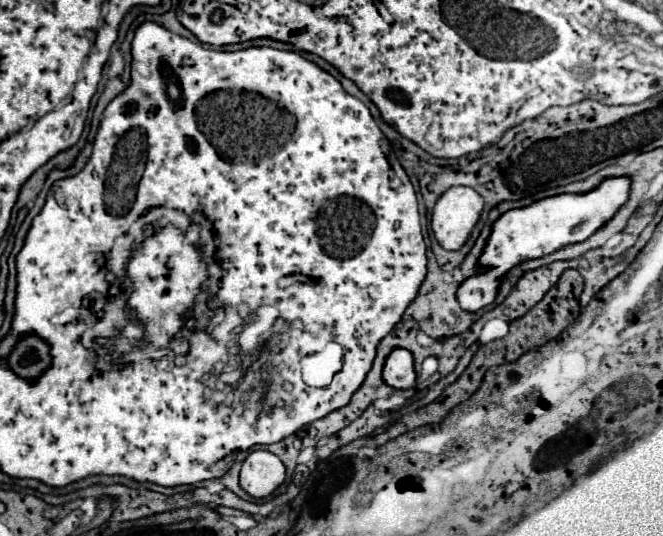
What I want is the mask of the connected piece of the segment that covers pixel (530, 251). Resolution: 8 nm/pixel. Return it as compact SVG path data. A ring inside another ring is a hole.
M630 176L604 178L590 192L548 196L548 198L536 200L524 208L512 208L512 210L504 212L492 224L492 232L490 232L486 246L478 258L478 264L486 266L484 272L472 274L458 286L456 298L458 298L460 308L468 310L468 312L478 312L484 306L492 304L498 294L500 280L516 264L520 264L524 260L544 258L568 244L588 240L598 228L602 228L608 220L612 220L612 216L626 204L626 200L630 196L630 184L632 184Z

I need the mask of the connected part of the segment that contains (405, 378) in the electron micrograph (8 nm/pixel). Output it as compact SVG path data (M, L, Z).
M394 348L384 362L382 380L396 390L408 390L416 382L414 374L414 356L406 348Z

